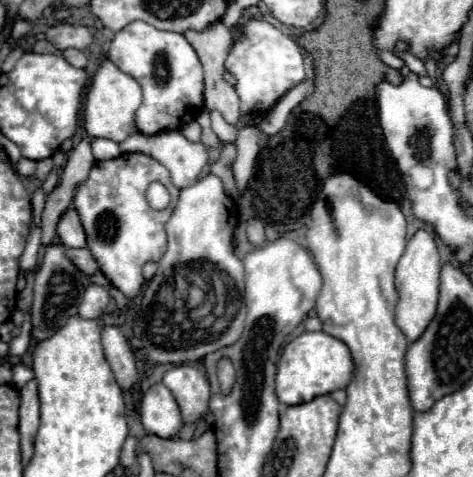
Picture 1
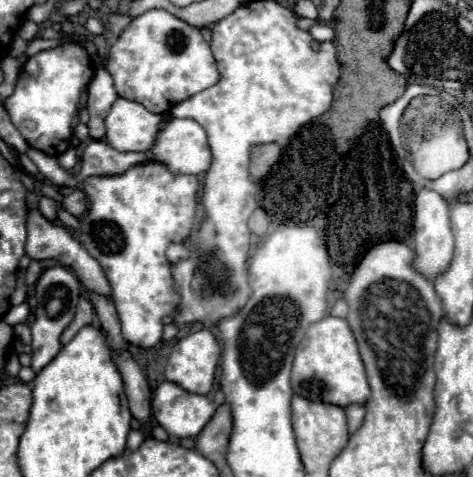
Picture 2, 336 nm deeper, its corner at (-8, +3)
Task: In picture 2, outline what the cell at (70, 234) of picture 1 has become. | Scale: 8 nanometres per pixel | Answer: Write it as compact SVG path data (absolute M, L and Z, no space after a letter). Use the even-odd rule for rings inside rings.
M46 186L46 188L42 190L42 194L46 194L46 196L54 198L58 204L62 204L62 206L64 206L64 210L66 210L66 212L70 212L70 214L72 214L72 216L76 216L76 218L80 218L80 216L86 212L86 208L88 208L88 200L86 200L86 196L84 196L84 192L82 192L82 190L74 190L72 194L62 196L62 194L58 194L54 188Z

